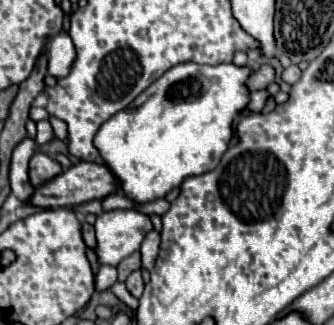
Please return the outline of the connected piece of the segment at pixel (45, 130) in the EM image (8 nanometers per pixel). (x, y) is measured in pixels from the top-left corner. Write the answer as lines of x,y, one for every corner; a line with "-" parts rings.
38,121
36,127
38,127
38,137
36,137
38,145
44,145
44,143
48,143
54,137
54,131
52,131
48,121

